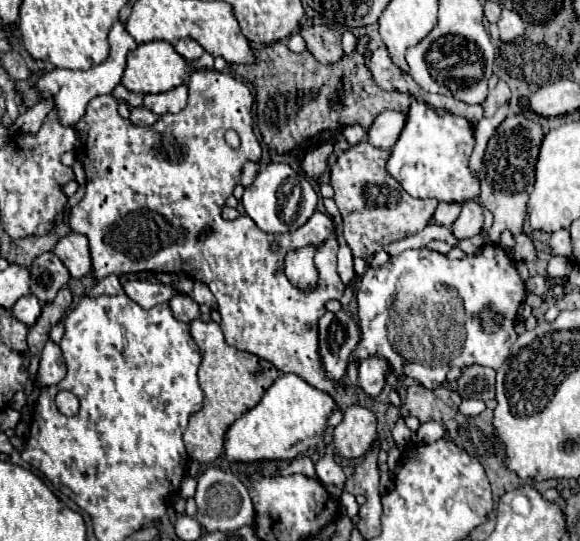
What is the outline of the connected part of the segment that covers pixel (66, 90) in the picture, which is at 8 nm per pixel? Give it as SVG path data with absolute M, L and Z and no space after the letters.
M119 20L113 24L111 32L109 32L109 44L111 44L111 54L109 58L99 64L93 66L89 70L65 70L65 68L55 68L47 74L43 74L37 82L37 88L41 90L43 98L55 98L55 110L59 112L59 120L65 126L77 124L83 114L85 114L85 106L91 98L95 96L103 96L103 94L111 94L111 90L121 82L121 76L125 72L125 60L127 54L133 52L137 48L137 42L133 40L133 36L129 36L129 32L125 30L125 24Z

